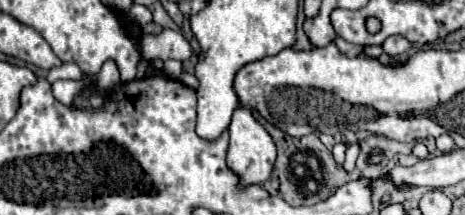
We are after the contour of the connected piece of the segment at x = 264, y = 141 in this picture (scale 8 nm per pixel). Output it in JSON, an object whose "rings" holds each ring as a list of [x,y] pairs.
{"rings":[[[238,107],[234,111],[232,123],[228,127],[230,133],[230,147],[228,147],[228,165],[232,171],[240,175],[242,185],[252,185],[252,183],[264,183],[268,175],[272,173],[274,161],[276,161],[276,145],[268,131],[254,119],[252,111],[248,107]]]}

